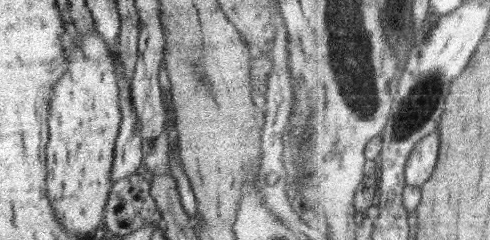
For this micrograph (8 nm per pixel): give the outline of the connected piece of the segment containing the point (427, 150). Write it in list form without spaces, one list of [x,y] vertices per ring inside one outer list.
[[[439,130],[427,136],[417,146],[408,165],[408,182],[411,185],[421,186],[431,181],[441,159],[441,147],[443,147],[443,139]]]

